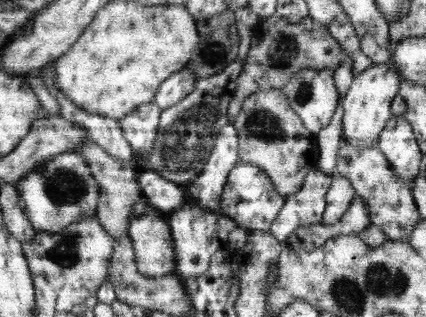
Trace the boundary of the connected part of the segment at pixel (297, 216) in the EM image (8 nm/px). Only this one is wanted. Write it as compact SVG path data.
M317 167L310 169L300 191L285 198L269 232L284 244L297 228L321 224L327 191L327 178Z

